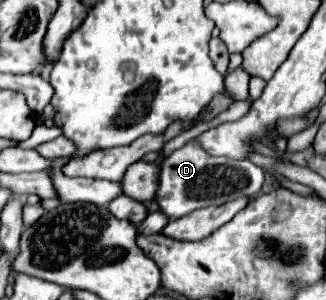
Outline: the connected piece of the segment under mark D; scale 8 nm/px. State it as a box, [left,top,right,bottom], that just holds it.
[155,140,265,220]

